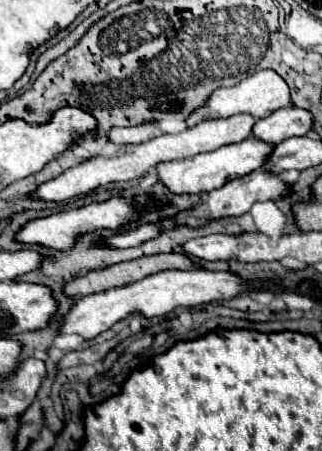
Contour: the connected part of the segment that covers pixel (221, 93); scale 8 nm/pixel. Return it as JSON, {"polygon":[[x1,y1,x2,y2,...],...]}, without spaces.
{"polygon":[[263,69,263,71,255,71,253,75,245,77,243,81,239,81,233,87,215,89,215,93,211,93,211,97,207,97,207,101,199,109,189,113,185,123,187,123,187,127,195,127,203,119,209,119,209,117,211,119,227,119,227,117,237,115,237,113,249,113,251,117,261,119,261,117,271,115,275,109,281,109,281,107,287,107,287,105,291,105,287,83,275,71]]}

